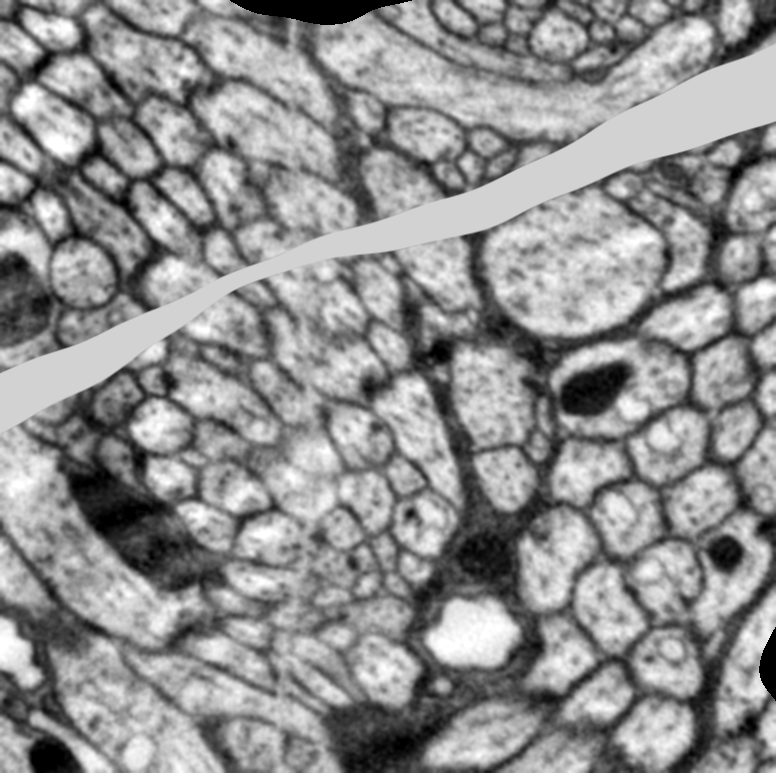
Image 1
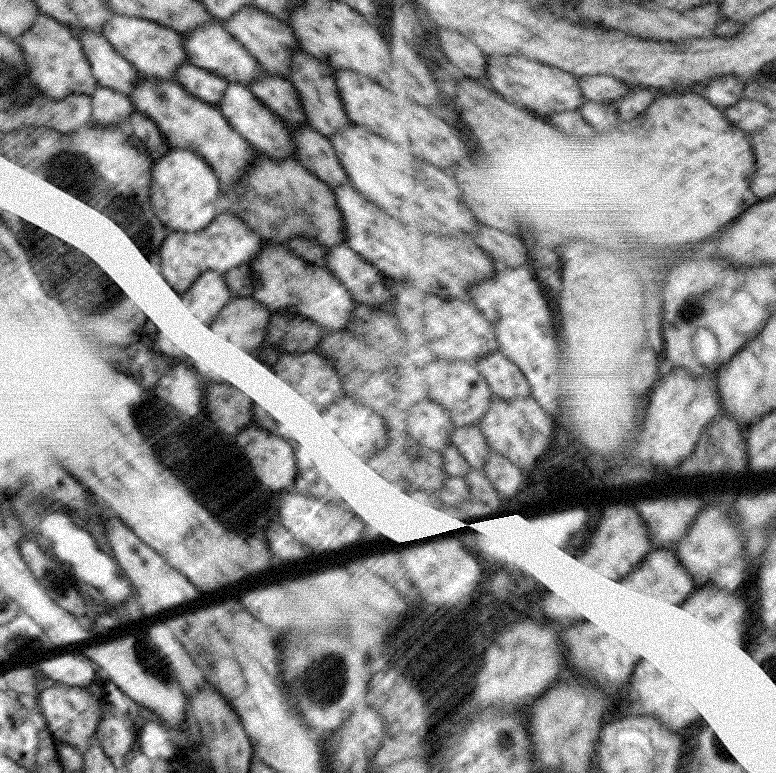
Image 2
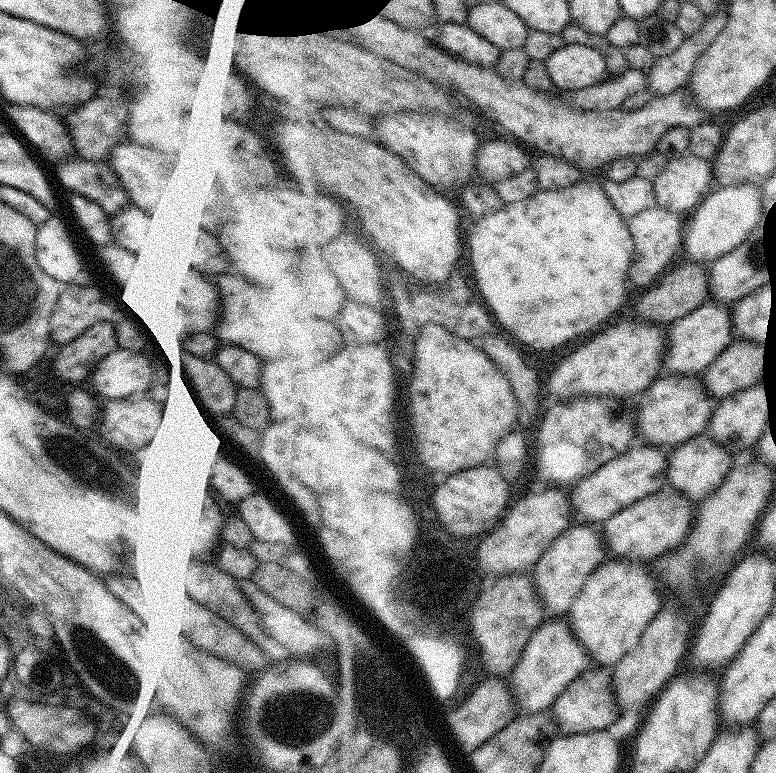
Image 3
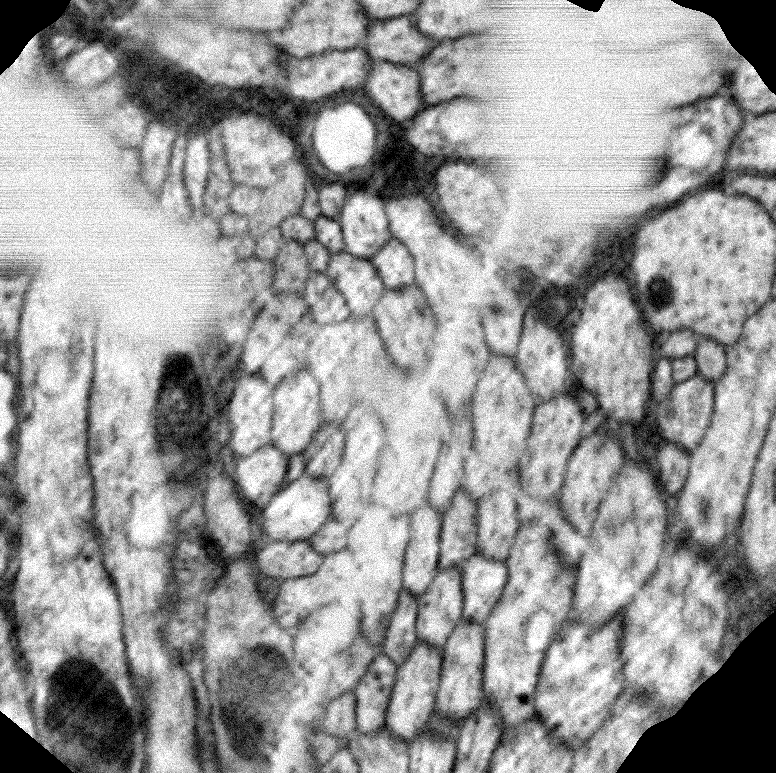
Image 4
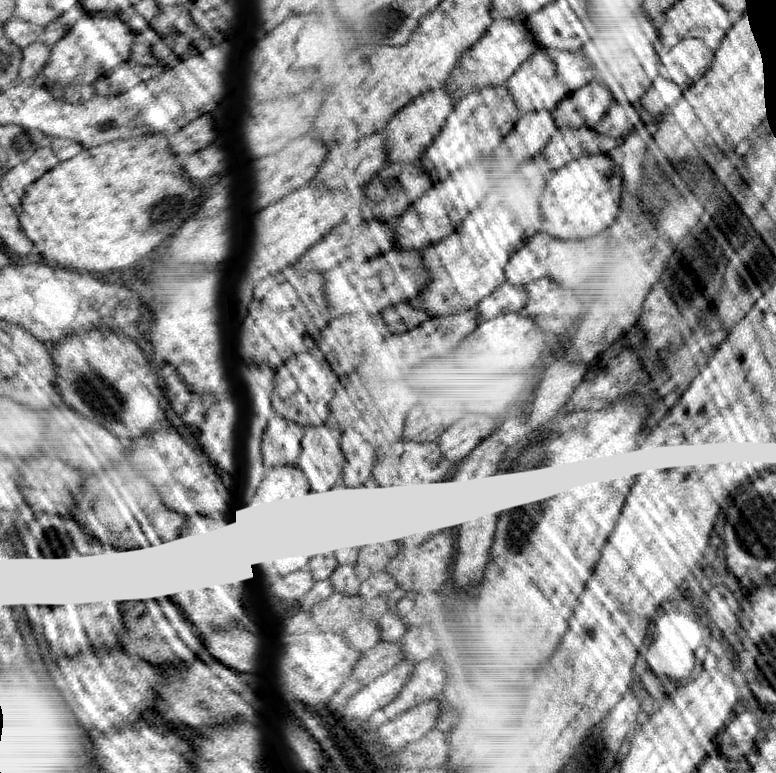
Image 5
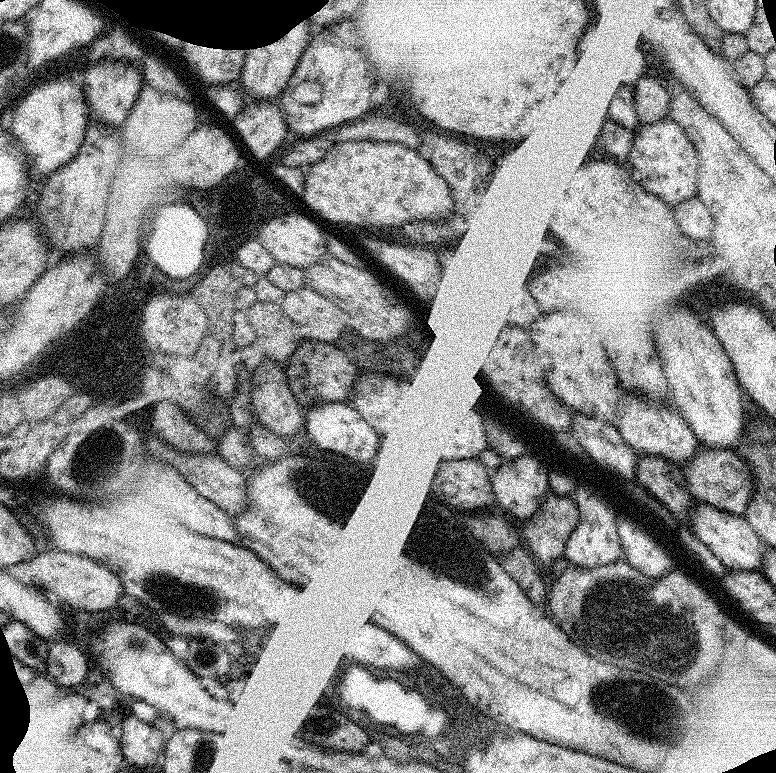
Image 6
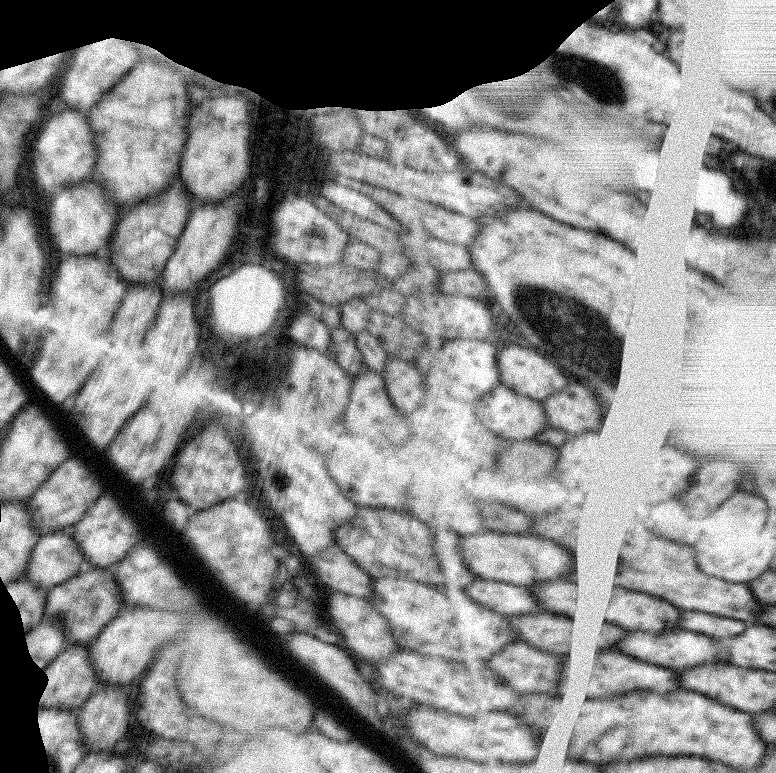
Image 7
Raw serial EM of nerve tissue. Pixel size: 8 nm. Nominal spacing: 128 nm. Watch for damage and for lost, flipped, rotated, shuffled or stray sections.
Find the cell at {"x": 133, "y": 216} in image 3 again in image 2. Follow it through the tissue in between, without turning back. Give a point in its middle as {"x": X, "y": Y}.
{"x": 311, "y": 151}

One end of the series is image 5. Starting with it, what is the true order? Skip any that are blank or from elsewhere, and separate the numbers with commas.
5, 4, 7, 1, 2, 6, 3

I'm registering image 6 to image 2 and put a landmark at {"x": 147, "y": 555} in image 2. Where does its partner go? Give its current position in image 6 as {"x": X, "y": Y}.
{"x": 269, "y": 587}

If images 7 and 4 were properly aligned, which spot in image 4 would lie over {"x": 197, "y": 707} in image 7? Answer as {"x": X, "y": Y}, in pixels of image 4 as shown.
{"x": 768, "y": 242}

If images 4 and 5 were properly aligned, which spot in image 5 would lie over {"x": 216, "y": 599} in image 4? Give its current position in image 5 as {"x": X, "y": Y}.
{"x": 638, "y": 304}

